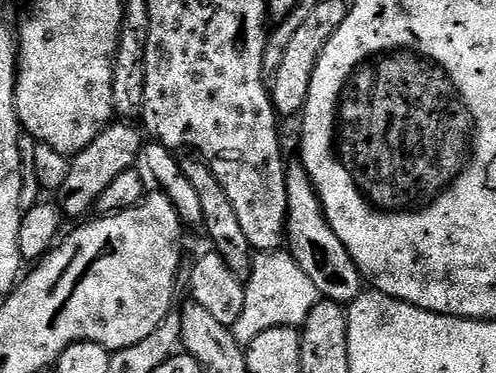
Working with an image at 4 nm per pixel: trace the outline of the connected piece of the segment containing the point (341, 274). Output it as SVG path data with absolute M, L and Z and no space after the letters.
M293 162L285 169L287 178L287 206L289 207L289 223L287 225L287 244L291 249L295 262L303 266L303 271L307 273L307 278L315 282L318 293L326 300L333 300L336 304L348 306L355 298L359 298L363 291L363 277L357 263L351 258L351 254L339 242L335 230L331 228L325 217L325 212L321 209L321 199L317 197L317 191L313 188L313 183L309 181L309 176L305 172L305 167L300 162Z

